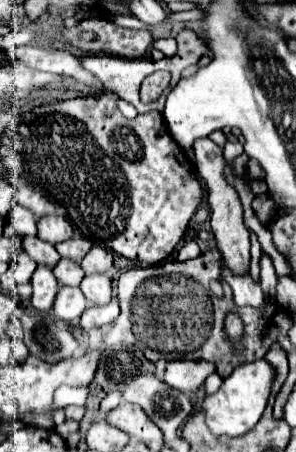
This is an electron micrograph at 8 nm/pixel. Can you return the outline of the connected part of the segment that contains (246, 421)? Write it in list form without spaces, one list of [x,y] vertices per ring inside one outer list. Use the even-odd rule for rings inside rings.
[[[265,360],[237,366],[233,370],[233,374],[227,380],[223,380],[221,388],[215,394],[205,396],[205,400],[203,400],[201,410],[205,414],[205,424],[209,426],[209,430],[215,436],[223,436],[223,434],[225,436],[243,436],[243,434],[247,434],[259,422],[259,418],[267,406],[273,376],[275,376],[275,372]]]

